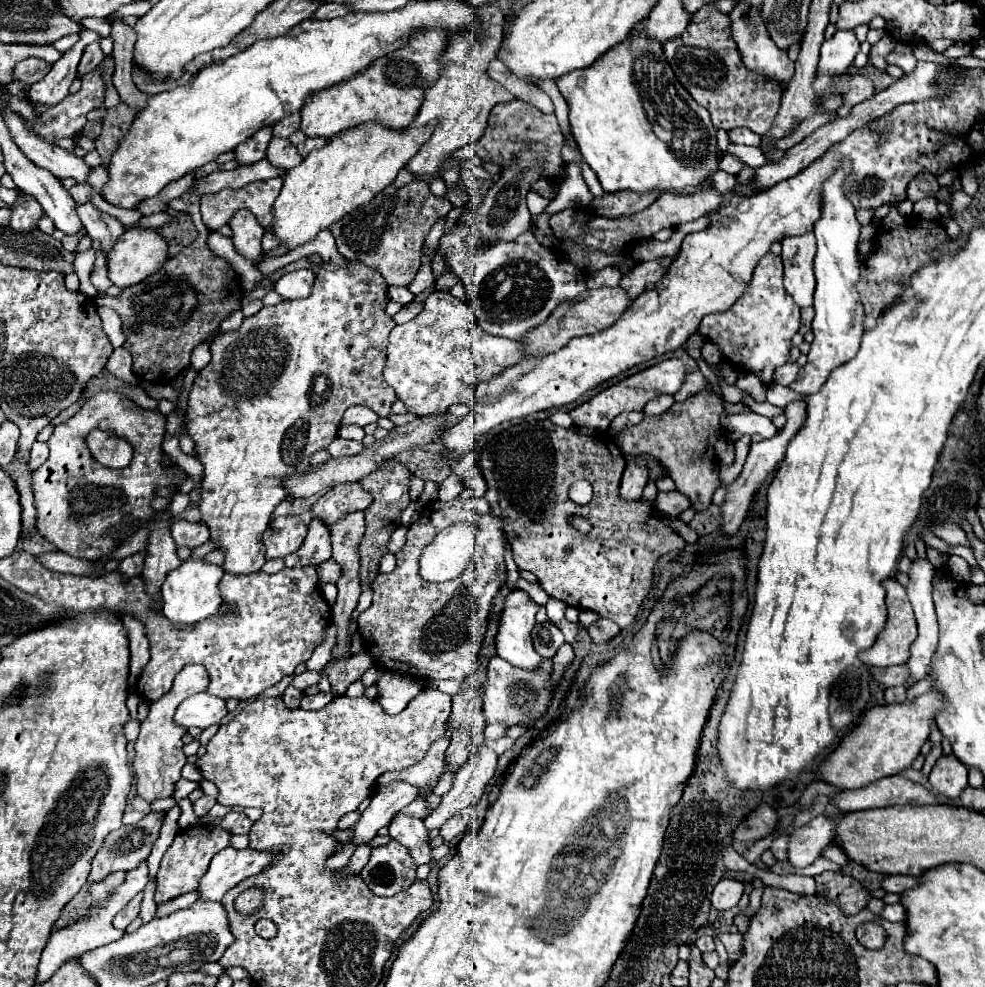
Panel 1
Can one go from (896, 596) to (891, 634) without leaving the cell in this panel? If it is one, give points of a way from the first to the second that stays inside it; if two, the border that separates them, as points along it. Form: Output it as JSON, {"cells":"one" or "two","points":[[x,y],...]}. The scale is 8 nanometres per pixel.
{"cells":"one","points":[[891,615]]}

